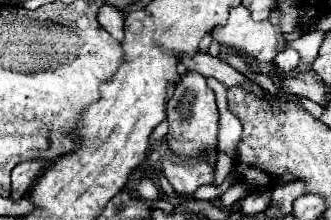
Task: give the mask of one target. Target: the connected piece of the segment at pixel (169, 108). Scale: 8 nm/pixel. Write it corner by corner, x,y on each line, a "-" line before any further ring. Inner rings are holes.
188,70
180,76
176,84
172,100
166,104
166,118
168,118
168,146
178,156
198,156
200,152
216,146
218,134
218,110
214,102
214,92
206,84
206,78
198,72

